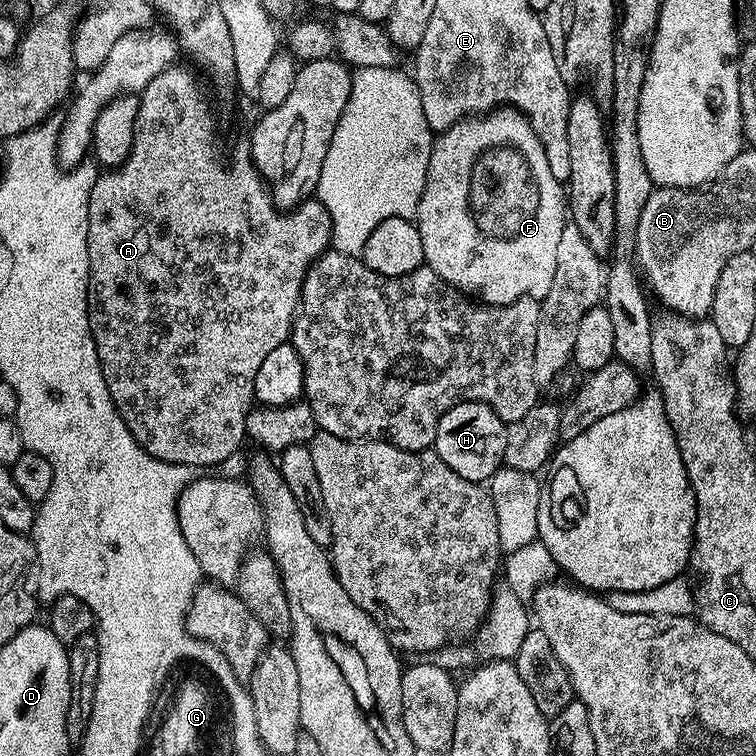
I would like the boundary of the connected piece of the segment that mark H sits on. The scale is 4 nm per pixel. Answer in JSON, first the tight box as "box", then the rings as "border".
{"box":[434,400,507,482],"border":[[[462,400],[440,415],[434,451],[442,458],[442,462],[446,462],[446,466],[450,466],[450,470],[454,470],[454,474],[462,474],[462,478],[467,480],[488,482],[502,467],[507,441],[507,427],[489,404]]]}

